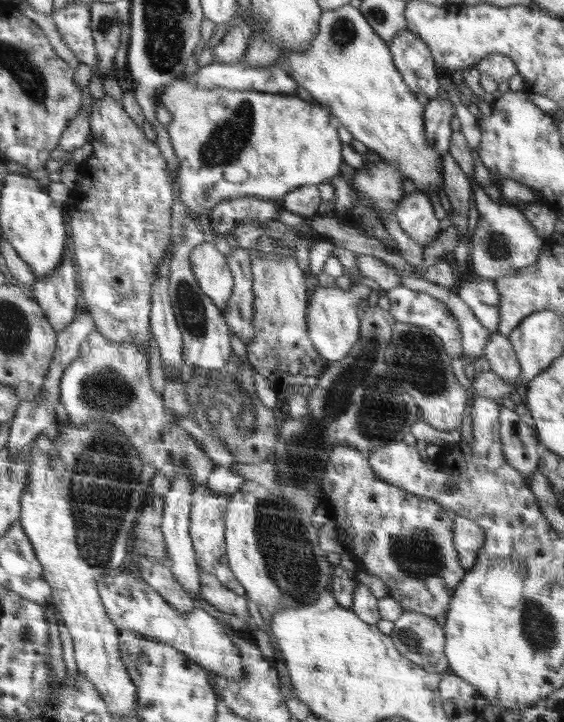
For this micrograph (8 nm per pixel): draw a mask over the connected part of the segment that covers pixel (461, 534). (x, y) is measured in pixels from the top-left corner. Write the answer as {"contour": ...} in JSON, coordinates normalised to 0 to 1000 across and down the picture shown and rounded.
{"contour":[[[809,713],[803,719],[805,759],[812,767],[814,784],[823,788],[837,788],[848,771],[848,763],[855,762],[862,740],[844,726],[844,722]]]}

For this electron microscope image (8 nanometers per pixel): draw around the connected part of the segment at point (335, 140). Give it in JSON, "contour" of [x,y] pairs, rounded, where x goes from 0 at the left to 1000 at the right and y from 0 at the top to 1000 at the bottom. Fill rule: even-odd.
{"contour":[[[324,102],[317,108],[312,108],[298,119],[291,119],[282,126],[280,144],[291,145],[303,157],[305,166],[294,172],[298,179],[298,187],[301,187],[301,195],[305,195],[305,206],[319,223],[319,233],[312,235],[316,249],[312,249],[310,258],[319,262],[319,276],[333,284],[333,289],[344,292],[344,301],[348,306],[358,312],[358,320],[362,320],[362,332],[365,335],[379,337],[379,327],[372,323],[374,294],[379,284],[387,278],[397,278],[401,276],[415,273],[429,273],[443,270],[463,276],[482,276],[502,273],[504,270],[518,266],[518,263],[539,256],[562,256],[574,252],[583,252],[589,244],[603,241],[603,230],[608,226],[606,202],[608,197],[599,190],[599,181],[594,176],[585,175],[585,154],[578,148],[571,148],[564,141],[557,143],[537,139],[525,130],[509,132],[507,129],[479,130],[463,129],[454,126],[415,126],[402,123],[381,123],[381,125],[349,125],[346,120],[332,116],[332,107]]]}

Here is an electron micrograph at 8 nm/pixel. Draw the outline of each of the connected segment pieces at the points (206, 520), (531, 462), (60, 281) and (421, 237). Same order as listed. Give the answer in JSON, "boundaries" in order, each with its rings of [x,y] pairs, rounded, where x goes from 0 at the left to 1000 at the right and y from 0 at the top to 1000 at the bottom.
{"boundaries":[[[[363,672],[348,675],[340,684],[339,709],[335,720],[335,741],[339,742],[346,776],[362,791],[376,794],[395,810],[401,810],[420,824],[434,824],[434,817],[422,802],[415,799],[401,771],[399,760],[399,715],[404,699],[404,684],[387,684],[369,679]]],[[[890,557],[883,558],[887,611],[897,641],[922,652],[929,666],[940,668],[947,659],[947,650],[954,648],[959,616],[949,597],[926,584],[915,571],[894,564]]],[[[117,342],[106,366],[110,367],[103,367],[103,373],[69,385],[57,395],[66,421],[80,432],[101,461],[115,457],[133,443],[138,425],[135,407],[142,403],[128,342]]],[[[741,265],[720,269],[699,296],[709,316],[748,342],[766,339],[766,330],[782,320],[762,274]]]]}

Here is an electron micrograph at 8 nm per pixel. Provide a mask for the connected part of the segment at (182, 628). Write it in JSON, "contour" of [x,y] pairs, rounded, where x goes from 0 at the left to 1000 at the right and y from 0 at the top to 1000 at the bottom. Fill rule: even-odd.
{"contour":[[[223,788],[206,798],[183,798],[174,805],[174,816],[179,817],[181,834],[188,839],[188,852],[209,867],[209,873],[248,877],[259,884],[305,895],[363,927],[410,943],[422,943],[429,938],[433,920],[415,889],[408,886],[408,881],[401,881],[387,857],[369,848],[340,839],[337,846],[319,849],[294,830],[287,830],[280,819],[270,816],[257,803],[245,802]]]}

